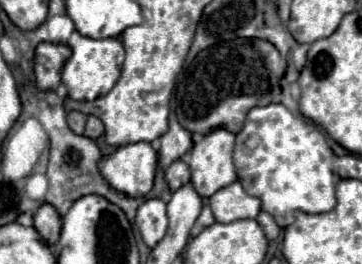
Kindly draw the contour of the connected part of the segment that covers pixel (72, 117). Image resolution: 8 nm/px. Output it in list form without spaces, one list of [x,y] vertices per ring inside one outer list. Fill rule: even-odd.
[[[69,111],[69,113],[67,113],[67,123],[69,123],[69,127],[71,127],[75,133],[83,133],[85,121],[87,121],[87,115],[81,113],[81,111]]]

